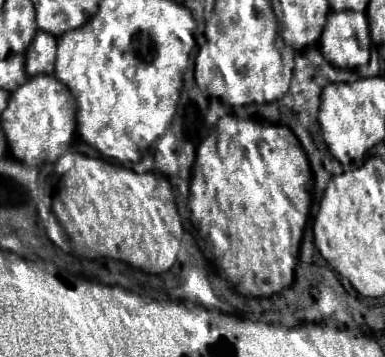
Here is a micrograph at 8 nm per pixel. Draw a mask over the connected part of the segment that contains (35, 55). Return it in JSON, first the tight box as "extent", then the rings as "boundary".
{"extent":[25,31,57,77],"boundary":[[[37,31],[33,43],[25,51],[25,71],[29,77],[55,73],[57,39],[45,31]]]}

